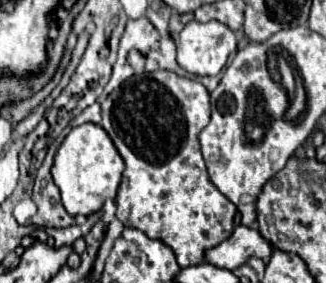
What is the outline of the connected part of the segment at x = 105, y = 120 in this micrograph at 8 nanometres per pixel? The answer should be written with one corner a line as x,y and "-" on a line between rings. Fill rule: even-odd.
168,70
132,76
118,90
108,94
108,98
102,102
102,128
112,138
126,164
116,200
116,216
126,228
136,228
148,238
160,240
170,246
180,266
202,264
204,250
212,248
214,244
220,244
234,230
236,208
208,180
208,172
200,152
198,134
208,122
210,92
206,90
206,86
198,80
182,78

